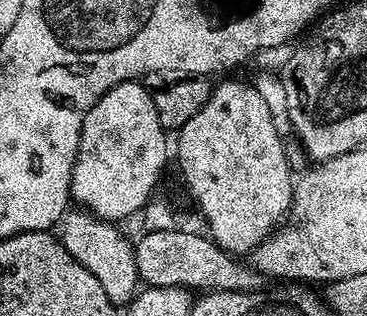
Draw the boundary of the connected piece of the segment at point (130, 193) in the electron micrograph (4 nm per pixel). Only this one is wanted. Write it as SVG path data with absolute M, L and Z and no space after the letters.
M138 80L121 82L100 96L97 104L86 113L70 181L70 197L81 209L115 224L121 223L121 218L130 218L134 213L137 215L150 202L154 185L161 180L162 169L166 166L168 134L156 116L153 93L149 89L146 91L142 84Z

